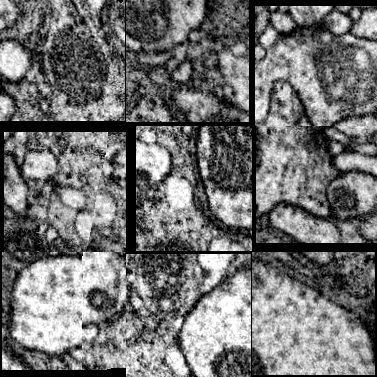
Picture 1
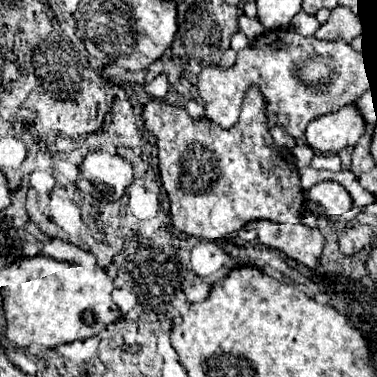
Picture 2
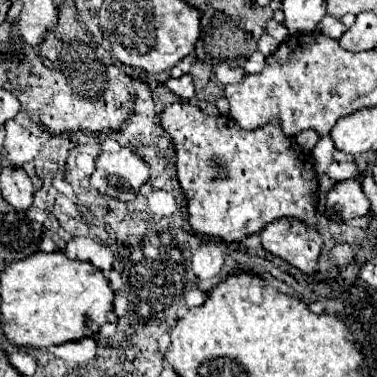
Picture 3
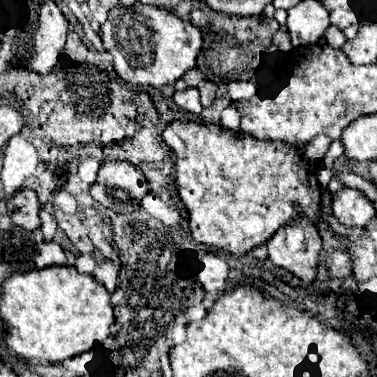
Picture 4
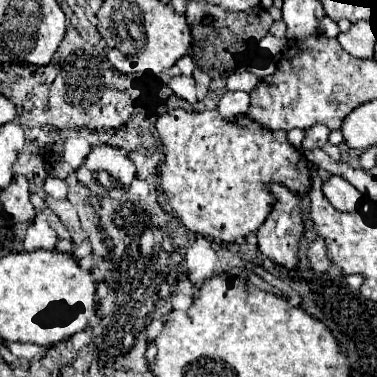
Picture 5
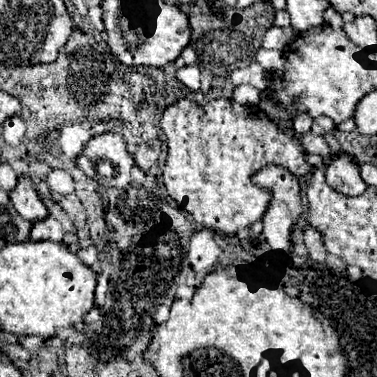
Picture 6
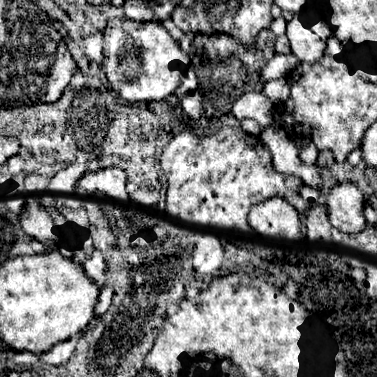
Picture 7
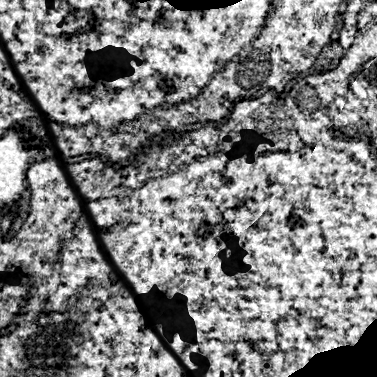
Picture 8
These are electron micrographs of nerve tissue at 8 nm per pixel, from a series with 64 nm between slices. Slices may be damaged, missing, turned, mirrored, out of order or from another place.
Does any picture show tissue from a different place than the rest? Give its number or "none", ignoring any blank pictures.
8

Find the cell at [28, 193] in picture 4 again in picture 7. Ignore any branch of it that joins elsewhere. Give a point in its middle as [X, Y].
[36, 223]

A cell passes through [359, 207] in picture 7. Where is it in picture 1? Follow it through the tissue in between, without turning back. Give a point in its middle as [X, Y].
[353, 195]

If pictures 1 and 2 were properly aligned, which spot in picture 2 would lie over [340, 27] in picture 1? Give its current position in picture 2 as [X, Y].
[309, 28]

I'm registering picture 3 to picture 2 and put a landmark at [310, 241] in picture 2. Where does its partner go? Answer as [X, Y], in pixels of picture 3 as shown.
[314, 248]

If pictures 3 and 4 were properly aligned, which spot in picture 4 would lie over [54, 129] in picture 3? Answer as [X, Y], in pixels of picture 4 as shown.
[60, 144]

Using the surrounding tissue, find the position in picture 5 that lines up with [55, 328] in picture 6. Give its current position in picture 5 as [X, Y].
[48, 336]

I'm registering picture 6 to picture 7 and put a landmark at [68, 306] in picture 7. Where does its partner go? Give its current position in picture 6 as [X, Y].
[60, 296]

